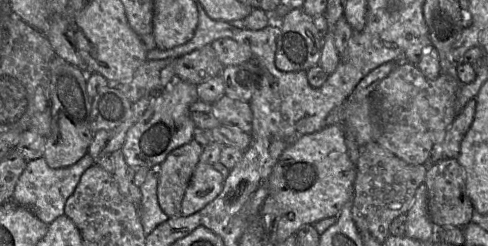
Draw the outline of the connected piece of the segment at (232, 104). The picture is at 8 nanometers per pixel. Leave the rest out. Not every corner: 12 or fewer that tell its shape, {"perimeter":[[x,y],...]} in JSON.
{"perimeter":[[224,95],[211,104],[223,126],[250,134],[250,102]]}

